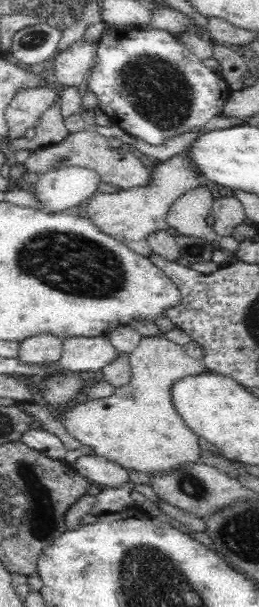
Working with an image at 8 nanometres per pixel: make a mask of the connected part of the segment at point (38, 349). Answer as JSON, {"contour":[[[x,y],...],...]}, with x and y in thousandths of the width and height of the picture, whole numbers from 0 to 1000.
{"contour":[[[139,552],[73,563],[66,590],[112,605],[224,603],[236,590],[236,560],[197,552]]]}

